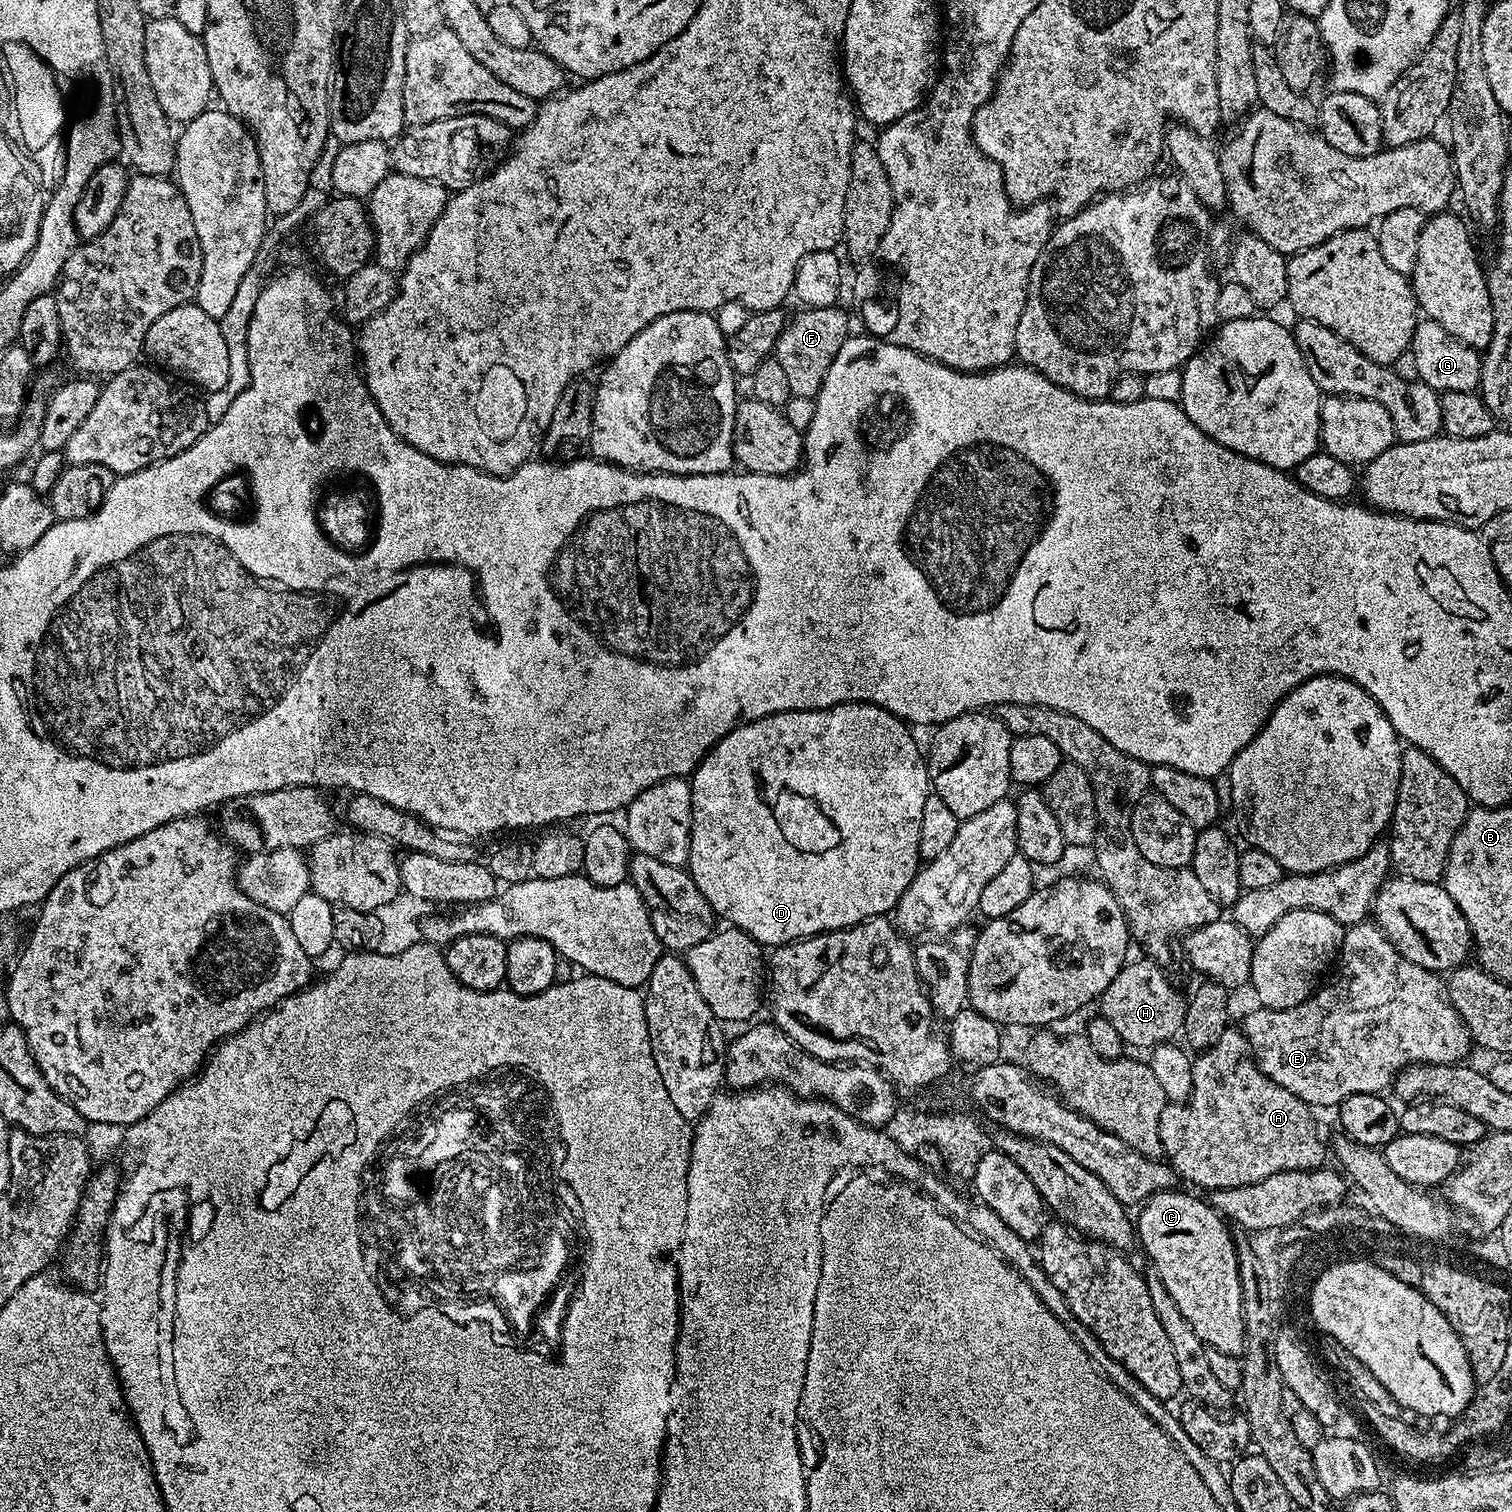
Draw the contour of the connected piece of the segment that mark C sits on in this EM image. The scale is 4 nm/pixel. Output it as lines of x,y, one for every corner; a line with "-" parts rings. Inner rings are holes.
1169,1190
1167,1192
1155,1192
1144,1201
1142,1207
1139,1209
1140,1221
1135,1221
1134,1227
1138,1233
1138,1244
1144,1252
1148,1255
1148,1260
1151,1271
1158,1274
1158,1278
1162,1282
1162,1286
1166,1286
1166,1290
1170,1294
1170,1298
1174,1298
1174,1303
1177,1304
1178,1310
1182,1310
1182,1318
1186,1318
1186,1322
1190,1322
1190,1326
1194,1330
1194,1334
1198,1334
1198,1338
1204,1345
1214,1350
1222,1350
1222,1354
1227,1356
1239,1357
1240,1353
1244,1351
1244,1323
1242,1322
1241,1314
1241,1294
1240,1289
1240,1264
1237,1260
1237,1247
1232,1242
1231,1236
1224,1230
1226,1227
1225,1221
1222,1219
1219,1212
1215,1208
1204,1204
1196,1196
1187,1196
1181,1190

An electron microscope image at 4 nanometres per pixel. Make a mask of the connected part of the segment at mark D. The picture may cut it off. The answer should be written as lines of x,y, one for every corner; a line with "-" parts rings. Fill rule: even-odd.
853,702
851,704
839,704
833,708
815,708
814,710
802,710
801,712
779,712
773,716
763,716
749,724
737,724
734,730
730,730
715,746
713,746
703,760
700,761
696,771
690,777
692,786
692,829
690,830
690,854
686,871
694,878
698,890
710,902
712,911
716,913
721,921
727,922
731,927
740,928
750,938
754,939
761,946
779,946
781,944
793,944
795,940
805,940
807,936
817,936
820,932
836,932
839,928
852,928
856,924
862,924
865,920
883,917
895,909
896,903
902,898
902,894
910,886
910,882
916,877
922,861
918,854
918,830
922,826
922,806
926,806
926,798
930,794
930,781
928,778
928,766
925,753
922,748
916,745
912,737
913,729
905,721
879,708
876,704
862,704

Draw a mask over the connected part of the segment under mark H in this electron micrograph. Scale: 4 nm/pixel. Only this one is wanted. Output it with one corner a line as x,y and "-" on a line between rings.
1143,959
1125,963
1114,982
1098,997
1098,1012
1118,1030
1125,1045
1151,1050
1157,1044
1169,1043
1175,1037
1172,1035
1181,1031
1182,996
1180,1000
1179,990
1168,981
1155,959

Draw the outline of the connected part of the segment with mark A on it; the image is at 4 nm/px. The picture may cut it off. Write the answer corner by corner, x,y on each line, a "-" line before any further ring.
1226,1030
1192,1061
1192,1088
1182,1104
1165,1103
1158,1118
1158,1134
1164,1156
1181,1181
1189,1180
1200,1188
1219,1190
1237,1188
1270,1178
1279,1172
1310,1172
1321,1167
1324,1160
1324,1140
1316,1129
1313,1109
1290,1090
1275,1084
1256,1065
1248,1051
1248,1039
1243,1031

